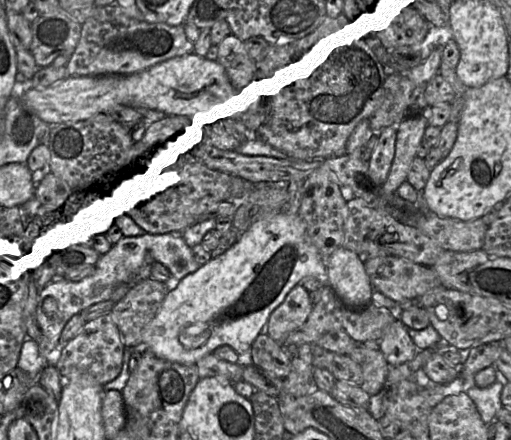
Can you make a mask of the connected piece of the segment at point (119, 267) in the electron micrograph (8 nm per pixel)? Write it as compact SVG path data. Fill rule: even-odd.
M111 205L110 218L117 224L118 233L109 240L110 248L104 254L99 254L94 262L94 272L90 276L86 276L79 281L70 281L62 276L53 276L51 281L46 284L42 290L38 291L38 304L35 311L35 319L37 326L41 332L40 340L26 338L21 346L17 368L25 372L31 380L37 380L42 369L48 364L55 367L58 361L63 345L60 345L60 334L66 322L75 314L79 314L83 309L101 302L111 299L114 289L119 284L133 284L135 281L151 277L150 265L153 261L160 262L170 272L171 278L166 285L167 291L174 289L180 279L189 273L196 271L201 265L198 264L192 256L191 248L185 243L181 237L181 232L170 232L164 234L154 234L145 232L123 209L118 206Z

